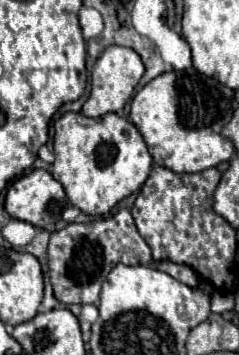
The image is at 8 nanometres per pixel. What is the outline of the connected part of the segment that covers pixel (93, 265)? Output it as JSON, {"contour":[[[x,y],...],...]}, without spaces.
{"contour":[[[119,209],[113,217],[95,219],[91,223],[69,223],[65,229],[51,233],[49,239],[49,279],[55,297],[65,303],[99,303],[101,283],[117,265],[149,265],[151,249],[139,235],[135,221],[127,209]]]}

